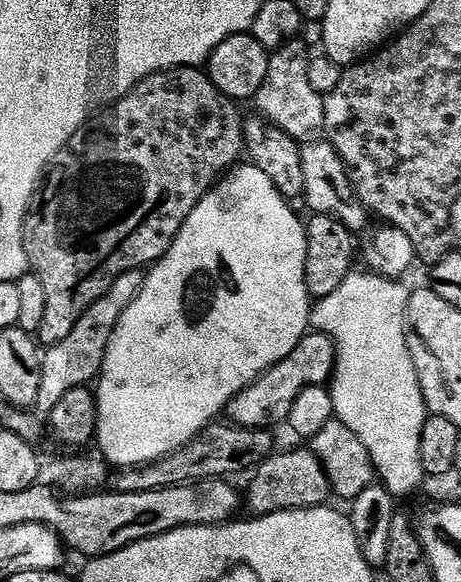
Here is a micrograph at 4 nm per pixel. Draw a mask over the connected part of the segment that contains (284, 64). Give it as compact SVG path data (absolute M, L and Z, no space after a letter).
M301 40L288 42L283 48L272 51L269 56L267 80L259 88L255 99L260 117L266 118L271 125L277 126L287 136L298 140L309 140L313 134L325 129L325 99L322 91L313 87L313 78L309 75L309 50Z

